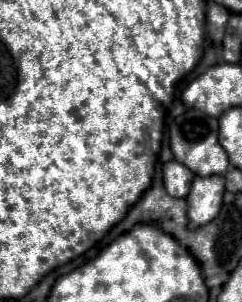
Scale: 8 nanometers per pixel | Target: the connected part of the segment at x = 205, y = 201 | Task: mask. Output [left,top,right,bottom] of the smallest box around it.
[186,174,226,228]

